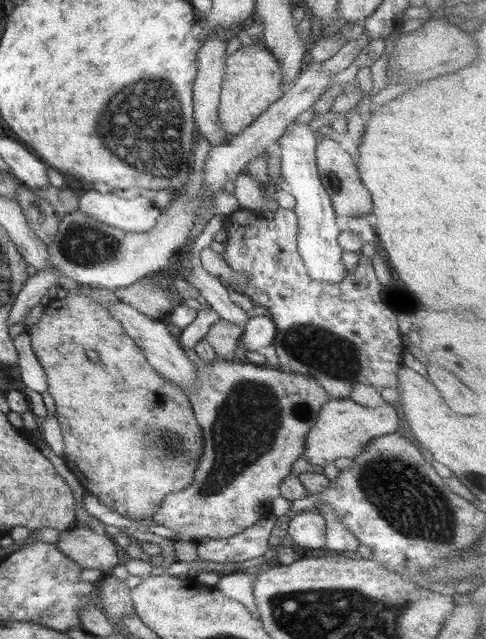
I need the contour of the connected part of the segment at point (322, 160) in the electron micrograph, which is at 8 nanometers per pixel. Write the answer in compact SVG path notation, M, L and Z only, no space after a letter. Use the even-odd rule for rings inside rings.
M335 135L320 139L316 144L315 156L322 185L332 200L336 216L355 218L364 214L369 215L372 212L371 193L363 186L358 166L351 155L339 147L338 137Z

